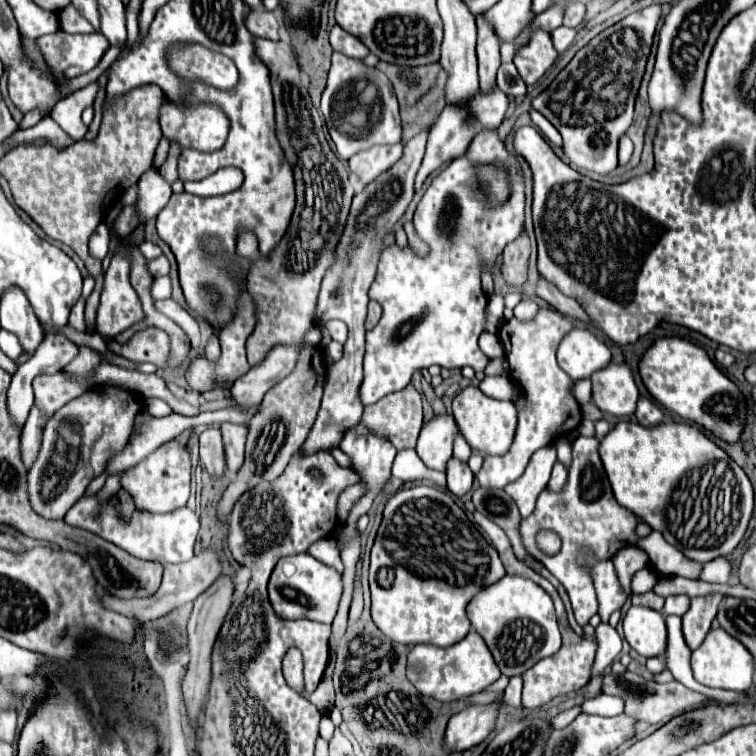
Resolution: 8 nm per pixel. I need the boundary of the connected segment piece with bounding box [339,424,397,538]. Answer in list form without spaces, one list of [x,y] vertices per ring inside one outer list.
[[[357,424],[353,430],[349,430],[345,434],[345,438],[341,440],[339,448],[351,458],[351,468],[359,474],[359,482],[365,484],[365,492],[363,496],[353,504],[347,520],[345,520],[345,536],[351,538],[351,536],[357,536],[357,520],[369,512],[375,496],[383,490],[383,486],[387,484],[387,480],[391,478],[391,464],[393,464],[393,458],[397,454],[397,450],[391,446],[391,442],[383,440],[383,438],[375,438],[363,424]]]

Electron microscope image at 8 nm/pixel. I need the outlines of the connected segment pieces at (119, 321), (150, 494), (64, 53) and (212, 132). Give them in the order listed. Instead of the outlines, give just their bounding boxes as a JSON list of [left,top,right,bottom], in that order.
[[97,256,143,342],[121,440,191,512],[37,30,109,78],[159,98,229,152]]

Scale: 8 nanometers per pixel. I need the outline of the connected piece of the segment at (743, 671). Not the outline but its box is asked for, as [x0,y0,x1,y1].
[691,628,755,692]

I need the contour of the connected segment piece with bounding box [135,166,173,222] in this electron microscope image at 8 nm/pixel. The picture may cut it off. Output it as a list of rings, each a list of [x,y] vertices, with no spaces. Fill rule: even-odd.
[[[155,166],[149,168],[139,178],[139,200],[135,204],[139,208],[143,222],[157,216],[165,208],[165,204],[169,202],[171,194],[173,194],[171,186],[161,178],[159,170]]]

